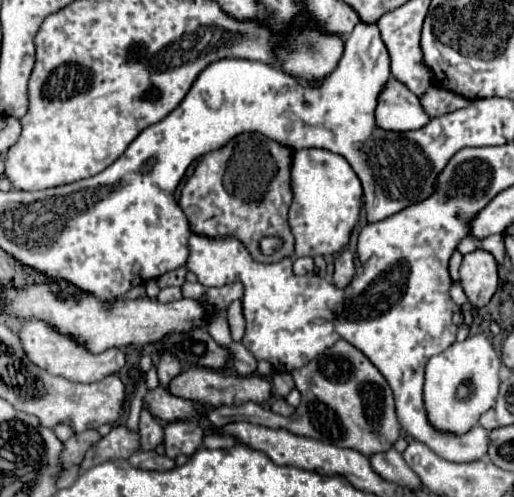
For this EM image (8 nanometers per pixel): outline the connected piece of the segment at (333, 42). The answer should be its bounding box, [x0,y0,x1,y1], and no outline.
[279,27,343,81]

